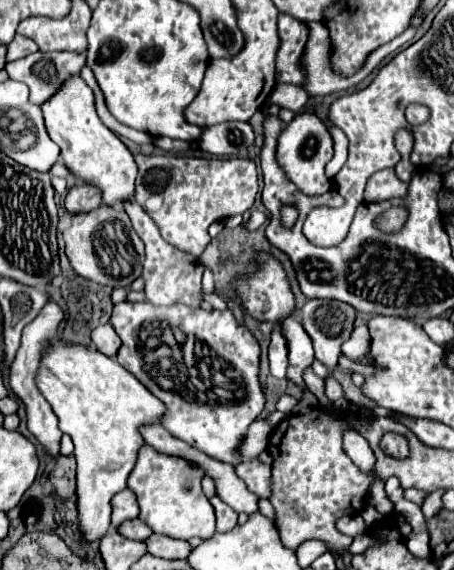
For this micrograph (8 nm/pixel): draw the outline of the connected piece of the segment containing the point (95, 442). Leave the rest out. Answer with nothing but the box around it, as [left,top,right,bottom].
[38,341,166,541]

